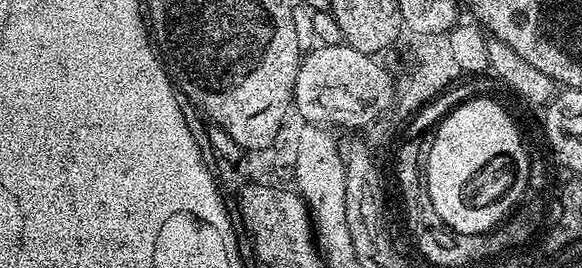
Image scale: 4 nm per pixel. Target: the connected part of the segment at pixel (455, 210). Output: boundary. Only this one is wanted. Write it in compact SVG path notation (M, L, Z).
M492 97L467 99L435 128L427 163L430 201L433 202L438 217L450 230L458 234L474 235L489 232L523 200L526 173L529 170L529 148L525 140L524 143L520 140L520 131L516 128L515 121L508 116L507 109L502 104L495 103Z

